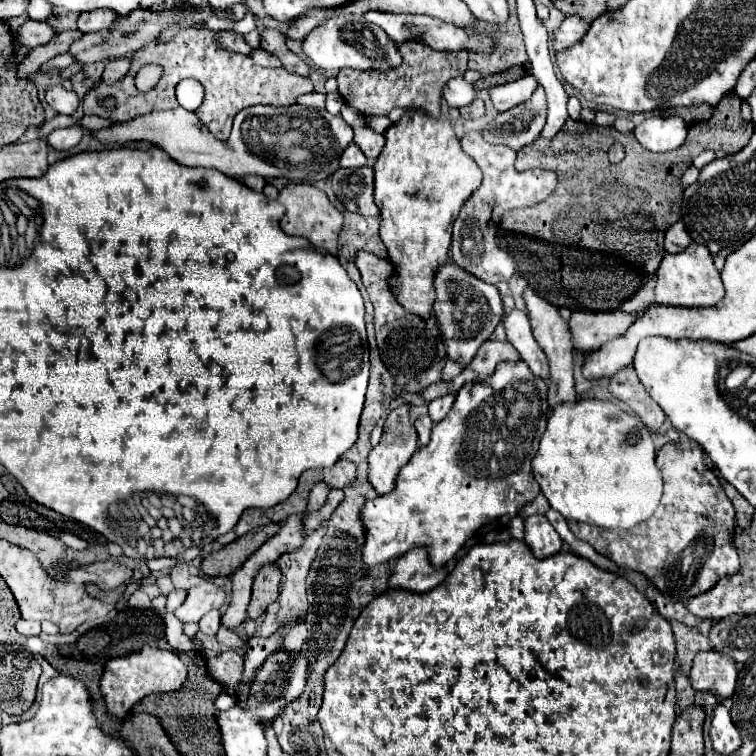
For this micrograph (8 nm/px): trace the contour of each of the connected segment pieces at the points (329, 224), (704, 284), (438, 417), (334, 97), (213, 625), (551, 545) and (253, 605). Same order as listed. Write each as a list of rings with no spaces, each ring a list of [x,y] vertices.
[[[298,183],[298,185],[286,185],[278,193],[278,201],[284,205],[286,213],[280,219],[280,227],[288,235],[302,235],[306,237],[316,249],[328,251],[332,255],[338,253],[338,231],[342,227],[342,213],[330,203],[326,193],[314,185]]]
[[[690,243],[678,255],[668,255],[668,253],[664,255],[660,269],[656,273],[656,305],[700,309],[716,305],[722,297],[724,297],[724,285],[706,245]]]
[[[450,393],[450,395],[444,395],[444,397],[438,397],[438,399],[434,399],[434,401],[430,401],[430,417],[432,417],[432,421],[434,423],[438,423],[438,421],[442,421],[446,415],[448,415],[448,411],[452,409],[452,405],[454,405],[454,393]]]
[[[328,93],[326,95],[326,111],[332,115],[340,115],[340,109],[344,105],[344,99],[340,97],[340,93]]]
[[[210,611],[210,613],[206,613],[202,619],[200,619],[200,631],[204,633],[204,635],[216,635],[216,631],[218,631],[218,627],[220,627],[220,611]]]
[[[532,515],[524,521],[526,527],[526,543],[532,549],[532,553],[538,559],[546,559],[550,555],[560,553],[562,539],[550,525],[550,521],[544,515]]]
[[[266,563],[254,577],[252,585],[252,599],[248,605],[248,617],[258,619],[264,615],[266,607],[278,599],[278,585],[280,585],[280,569],[276,563]]]

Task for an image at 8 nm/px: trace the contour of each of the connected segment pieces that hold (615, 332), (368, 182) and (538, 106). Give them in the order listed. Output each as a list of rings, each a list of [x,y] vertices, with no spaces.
[[[574,311],[570,315],[570,333],[574,349],[588,355],[600,349],[600,345],[620,337],[636,321],[640,313],[628,311]]]
[[[364,165],[360,169],[338,169],[332,175],[332,189],[338,201],[352,213],[378,215],[374,203],[374,169]]]
[[[536,87],[536,93],[510,111],[500,113],[486,129],[482,131],[484,139],[496,145],[508,145],[514,151],[530,145],[542,131],[546,123],[546,93],[542,87]]]

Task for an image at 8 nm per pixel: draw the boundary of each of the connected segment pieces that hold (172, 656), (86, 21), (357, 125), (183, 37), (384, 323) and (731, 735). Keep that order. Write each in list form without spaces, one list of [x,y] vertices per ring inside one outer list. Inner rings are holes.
[[[142,645],[138,651],[114,657],[106,663],[100,679],[100,691],[106,703],[106,715],[112,719],[126,721],[130,717],[134,703],[142,701],[150,693],[178,691],[186,679],[188,679],[188,667],[182,663],[176,651],[164,651],[154,649],[150,645]]]
[[[96,9],[88,13],[80,13],[78,17],[78,31],[88,33],[88,31],[100,31],[112,25],[116,13],[110,9]]]
[[[344,105],[344,109],[342,109],[342,117],[354,129],[354,143],[364,151],[368,161],[376,161],[376,157],[380,155],[380,149],[384,149],[382,147],[384,145],[384,135],[374,133],[366,125],[364,115],[356,113],[356,109],[350,109],[348,105]]]
[[[182,25],[176,29],[176,35],[170,41],[152,41],[146,47],[142,47],[140,51],[136,51],[132,55],[132,65],[130,65],[128,73],[120,81],[116,81],[114,85],[106,85],[100,79],[82,99],[84,115],[98,115],[98,117],[112,119],[112,121],[126,121],[126,119],[134,119],[136,113],[174,109],[178,105],[176,95],[174,95],[174,87],[180,79],[186,79],[186,77],[194,77],[204,85],[206,97],[204,97],[204,103],[196,109],[196,117],[200,117],[200,121],[220,141],[228,141],[230,131],[232,131],[232,121],[234,121],[236,113],[242,111],[244,107],[250,107],[256,103],[292,105],[292,103],[296,103],[296,99],[302,93],[312,91],[310,77],[292,75],[284,67],[278,67],[278,69],[260,67],[250,57],[218,49],[214,31],[206,31],[200,25],[190,25],[190,27]],[[144,65],[160,65],[164,69],[158,85],[146,93],[138,91],[134,85],[134,79]],[[106,95],[110,95],[118,101],[118,107],[114,111],[102,111],[98,107],[98,99],[106,97]]]
[[[360,251],[360,253],[356,253],[354,263],[362,275],[362,283],[370,295],[372,305],[374,305],[376,343],[378,343],[382,361],[384,361],[386,369],[390,371],[390,375],[394,375],[394,377],[398,377],[398,375],[416,377],[416,375],[420,375],[420,371],[422,373],[428,371],[428,367],[432,365],[432,361],[436,357],[436,337],[432,335],[428,325],[424,321],[420,321],[420,317],[416,317],[416,315],[412,317],[412,313],[404,311],[400,307],[400,303],[394,299],[394,295],[388,287],[388,279],[394,273],[390,261],[384,257],[376,257],[368,251]]]
[[[722,703],[714,707],[710,739],[714,743],[714,749],[722,755],[730,755],[732,751],[736,751],[742,745],[740,733],[738,733],[738,729],[734,727],[734,723],[730,719],[730,711]]]

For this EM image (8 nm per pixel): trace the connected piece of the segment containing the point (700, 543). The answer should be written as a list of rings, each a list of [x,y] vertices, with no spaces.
[[[686,441],[684,445],[666,443],[656,453],[656,465],[664,479],[660,505],[654,517],[636,527],[636,533],[622,537],[622,547],[620,537],[604,535],[596,527],[576,525],[576,521],[568,521],[568,527],[610,559],[614,559],[614,553],[622,553],[620,559],[614,559],[618,567],[646,575],[662,593],[682,601],[708,591],[720,577],[734,575],[740,569],[738,553],[732,545],[734,507],[696,441]]]

